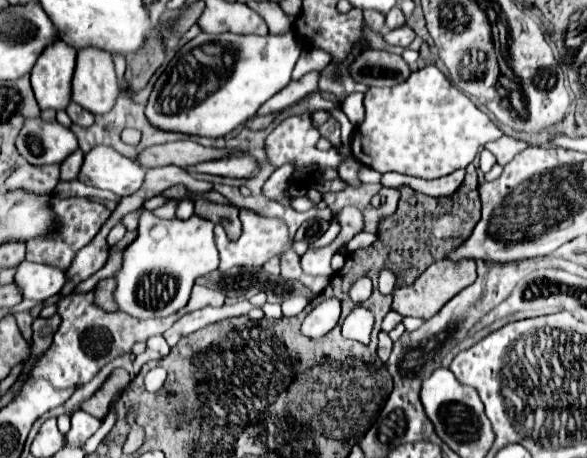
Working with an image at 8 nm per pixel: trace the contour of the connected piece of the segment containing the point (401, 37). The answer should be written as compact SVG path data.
M403 26L403 28L395 28L395 30L389 30L387 34L385 34L385 40L389 42L389 44L393 44L393 46L409 46L411 42L413 42L413 38L415 38L415 32L409 28L409 26Z

